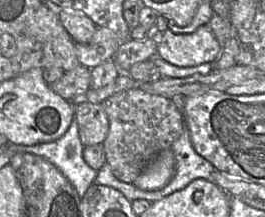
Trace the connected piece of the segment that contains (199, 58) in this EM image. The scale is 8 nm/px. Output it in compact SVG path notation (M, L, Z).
M201 25L191 33L176 33L171 29L157 36L158 56L178 66L196 66L205 62L215 62L222 45L209 25Z

